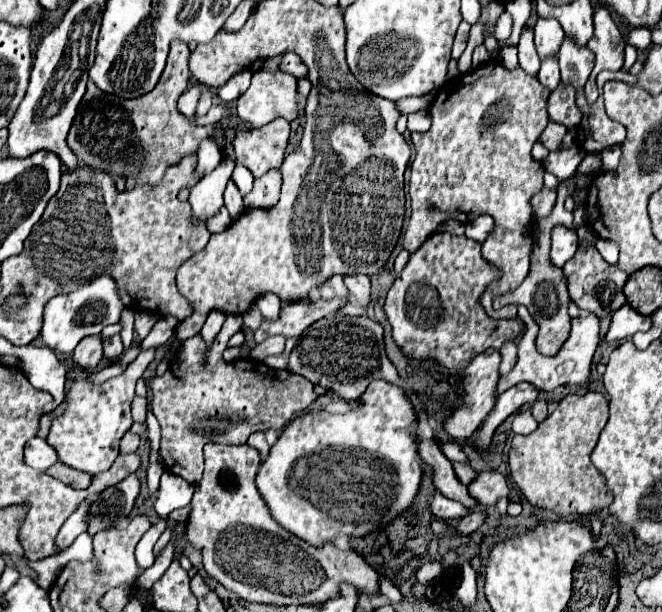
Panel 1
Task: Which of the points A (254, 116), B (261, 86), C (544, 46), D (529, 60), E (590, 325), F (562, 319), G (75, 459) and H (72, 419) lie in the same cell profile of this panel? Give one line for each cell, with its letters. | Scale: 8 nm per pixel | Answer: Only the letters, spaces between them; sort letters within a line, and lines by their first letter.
A B
C
D
E
F
G H

